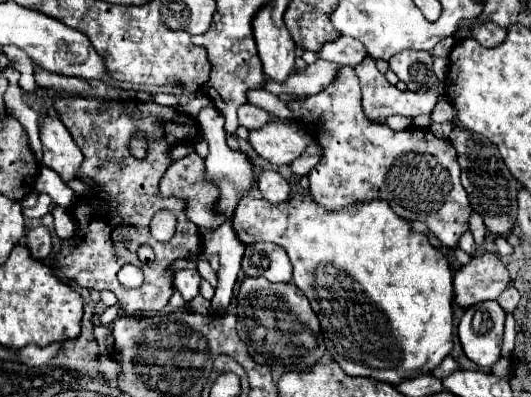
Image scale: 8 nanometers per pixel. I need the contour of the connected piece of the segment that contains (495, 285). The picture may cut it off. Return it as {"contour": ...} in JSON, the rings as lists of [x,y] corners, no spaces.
{"contour":[[[484,251],[474,255],[454,275],[454,299],[460,307],[470,307],[480,301],[498,299],[510,287],[510,273],[496,253]]]}

